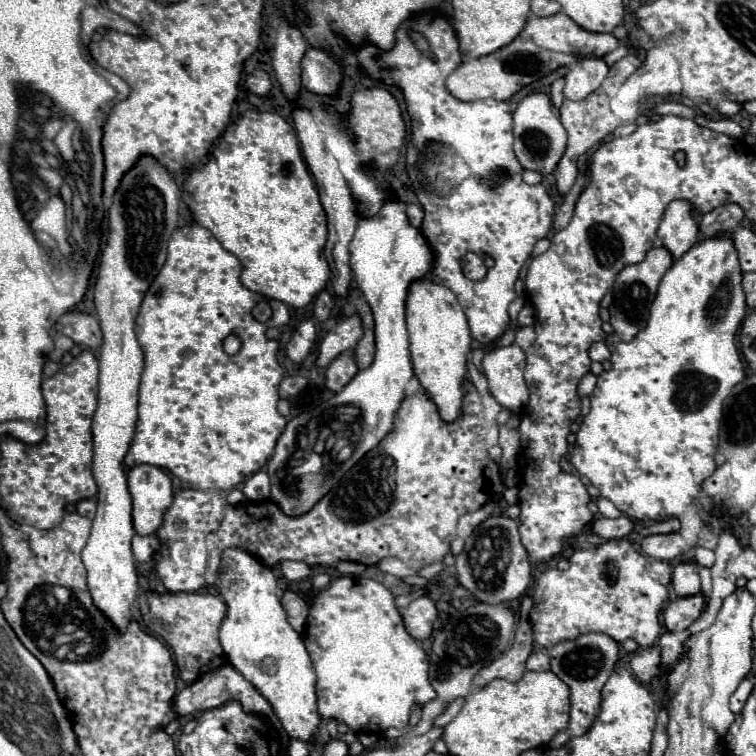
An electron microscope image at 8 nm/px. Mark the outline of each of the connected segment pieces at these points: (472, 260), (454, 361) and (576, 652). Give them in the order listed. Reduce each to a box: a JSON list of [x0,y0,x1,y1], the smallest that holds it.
[[461,251,487,281],[407,279,471,421],[549,633,619,737]]

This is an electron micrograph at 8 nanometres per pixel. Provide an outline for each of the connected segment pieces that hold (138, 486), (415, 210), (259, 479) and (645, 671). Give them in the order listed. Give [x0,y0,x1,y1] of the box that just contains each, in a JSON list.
[[127,465,173,533],[407,205,425,227],[243,471,270,502],[631,645,661,683]]

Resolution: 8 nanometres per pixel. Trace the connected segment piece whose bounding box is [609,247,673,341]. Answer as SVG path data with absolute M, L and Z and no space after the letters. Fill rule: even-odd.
M653 247L653 249L647 251L647 257L641 263L629 265L617 275L617 279L613 283L613 289L611 289L615 301L611 303L609 313L611 313L611 325L623 341L631 341L641 331L641 327L647 323L647 313L649 313L649 307L655 299L657 285L659 285L663 273L671 265L673 265L671 253L665 247Z

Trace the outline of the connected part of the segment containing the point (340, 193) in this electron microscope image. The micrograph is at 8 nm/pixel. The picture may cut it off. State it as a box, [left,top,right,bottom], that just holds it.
[293,107,359,298]

